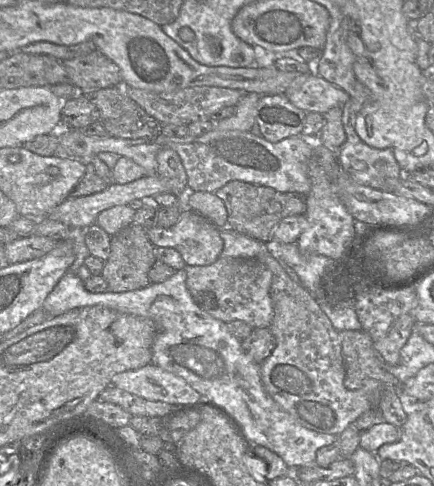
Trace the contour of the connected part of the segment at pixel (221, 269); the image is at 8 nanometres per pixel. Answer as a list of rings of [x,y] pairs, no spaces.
[[[220,256],[210,265],[186,265],[184,269],[187,288],[202,310],[224,322],[242,320],[253,328],[269,328],[274,316],[270,294],[272,273],[259,260]]]

